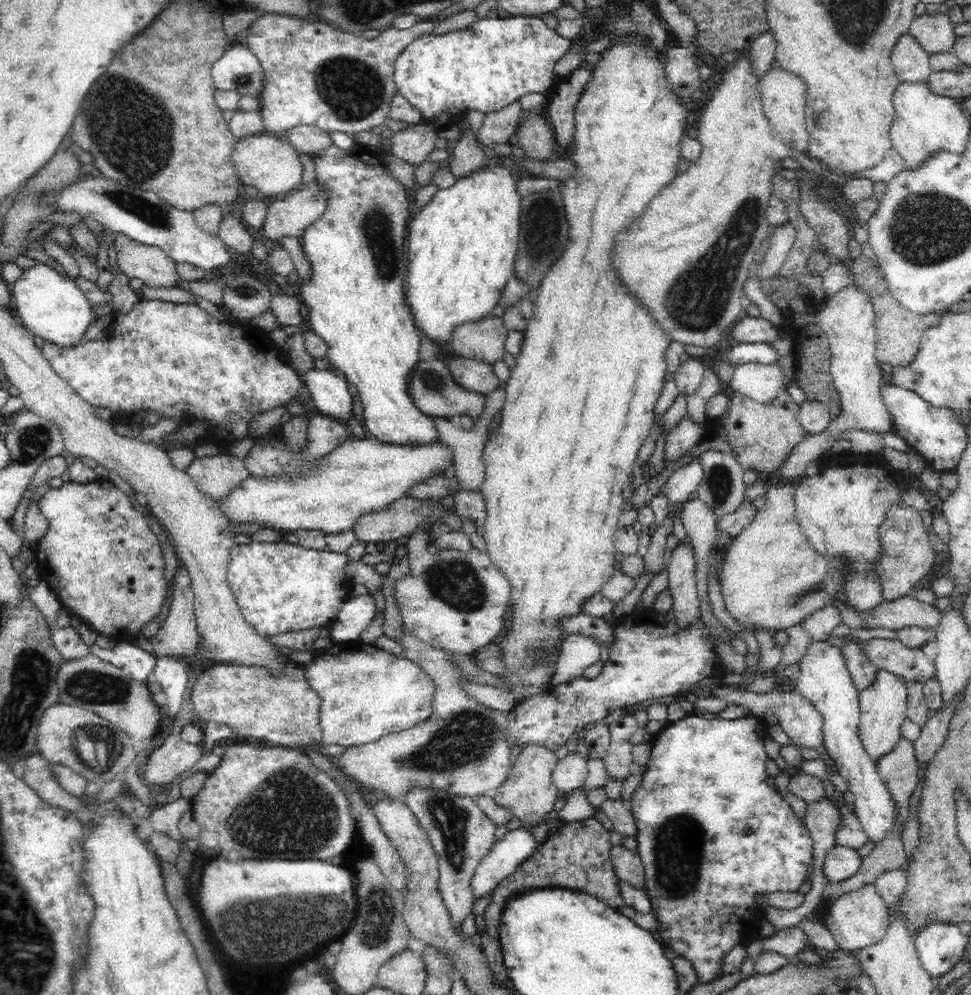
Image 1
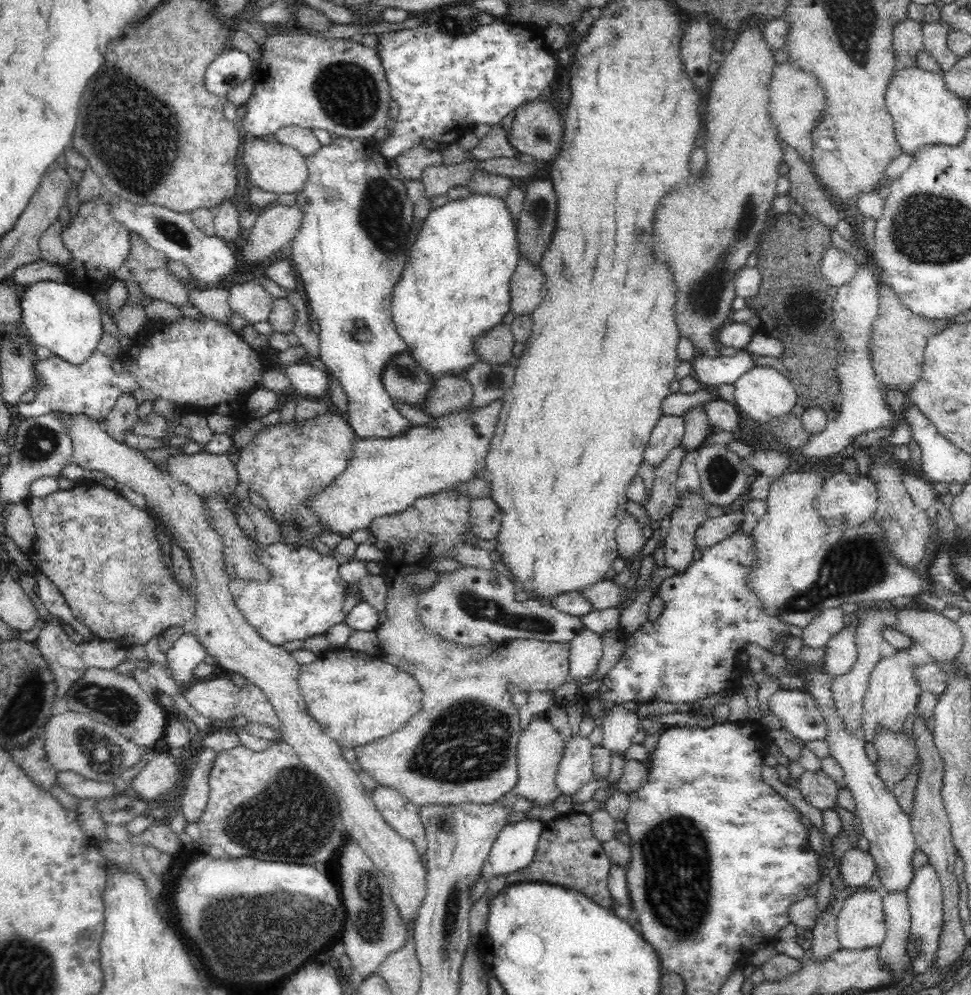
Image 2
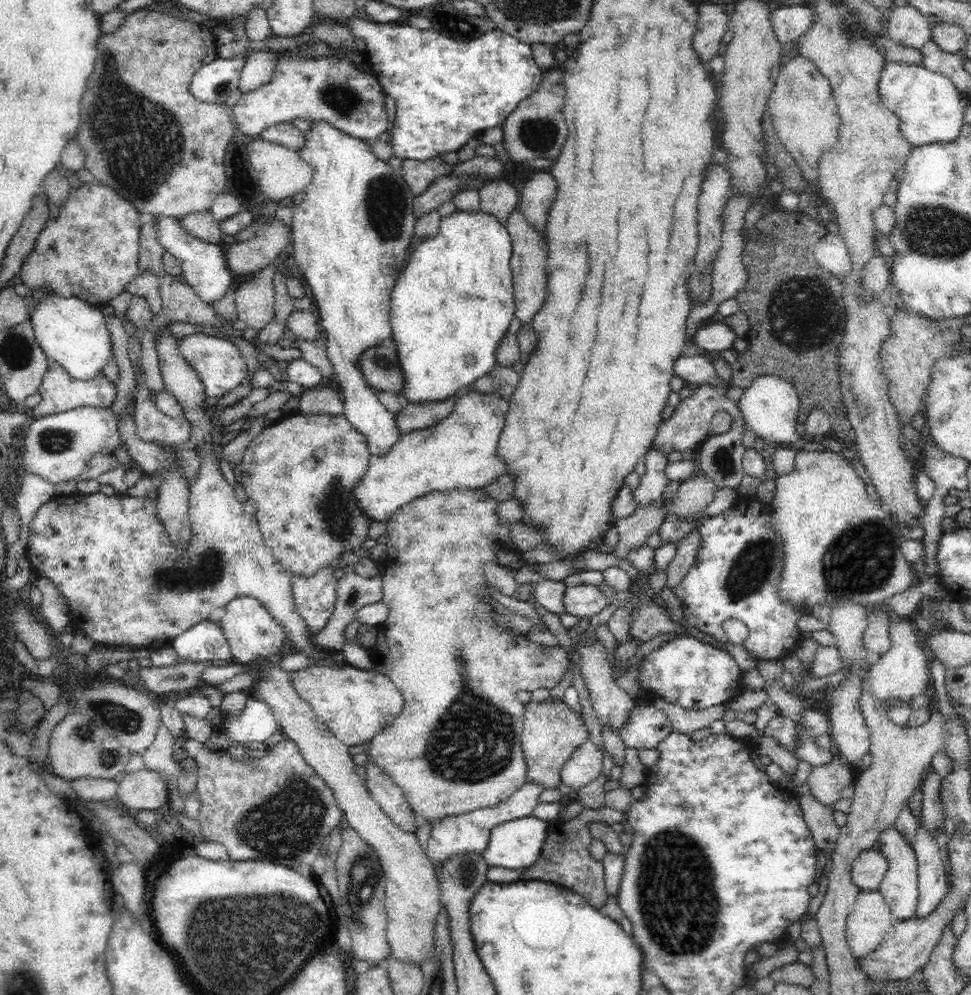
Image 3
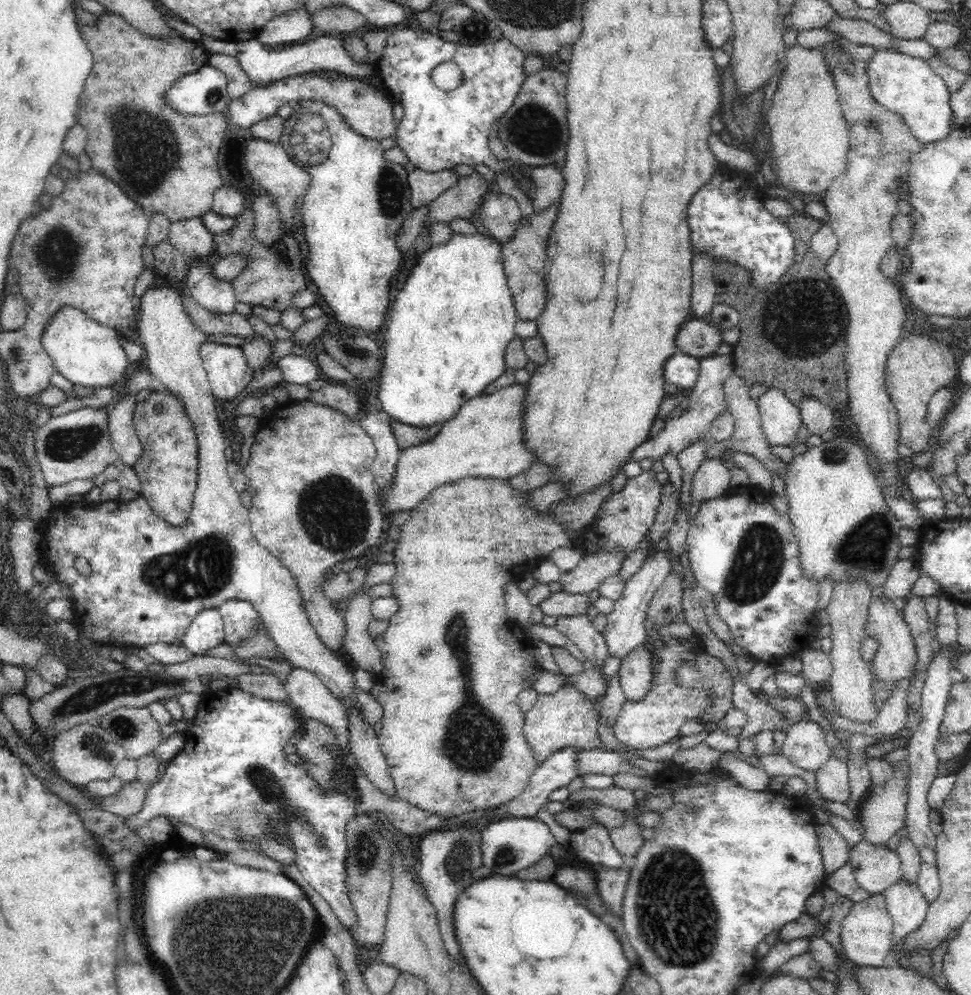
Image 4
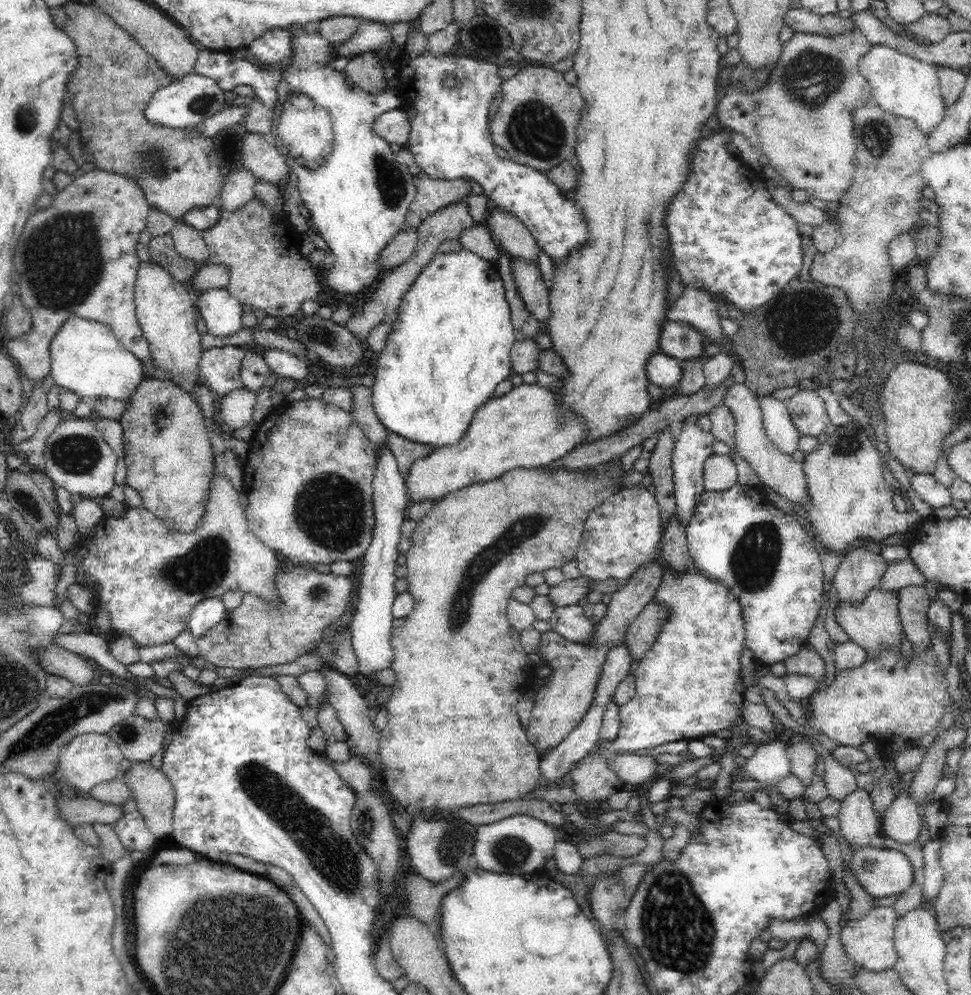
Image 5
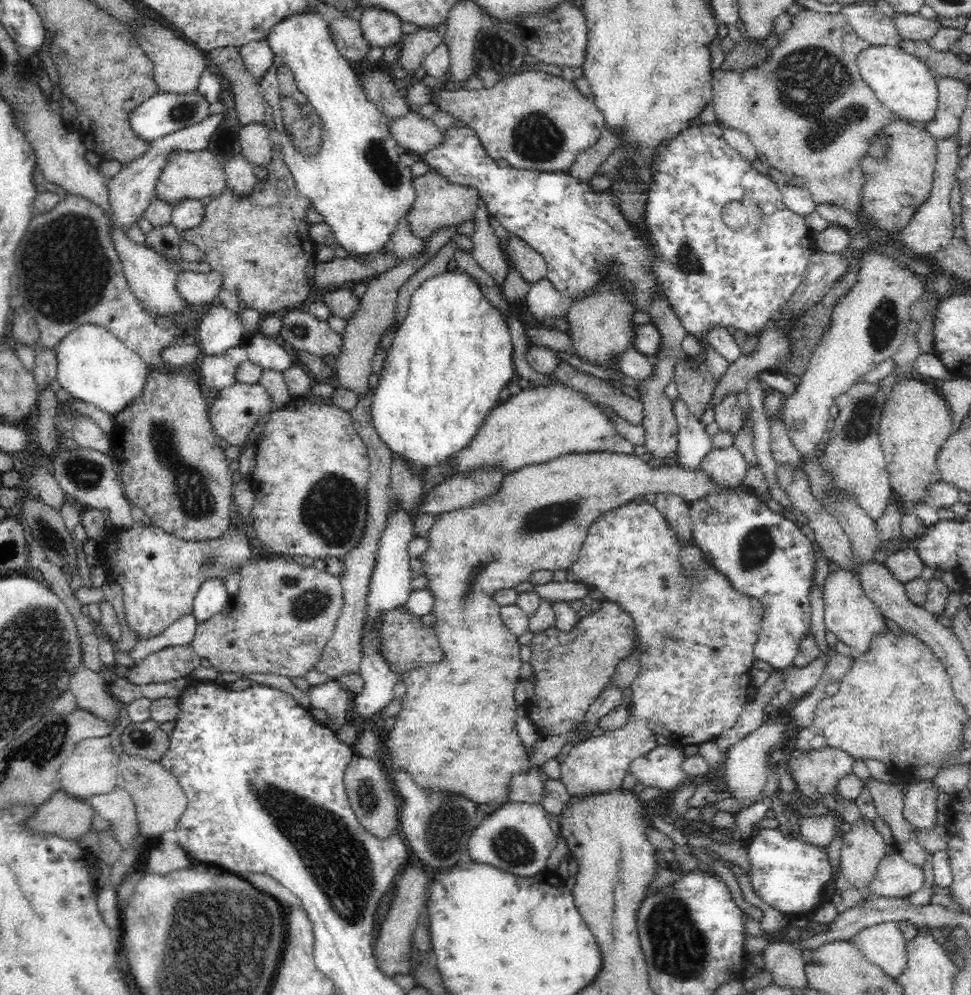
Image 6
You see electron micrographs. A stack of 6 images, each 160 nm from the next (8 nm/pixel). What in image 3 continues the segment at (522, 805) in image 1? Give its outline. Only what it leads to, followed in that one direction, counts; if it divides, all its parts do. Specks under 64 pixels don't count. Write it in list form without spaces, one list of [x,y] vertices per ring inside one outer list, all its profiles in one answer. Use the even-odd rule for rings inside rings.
[[[549,697],[545,701],[534,701],[528,703],[524,709],[524,724],[521,734],[521,745],[525,754],[527,764],[527,782],[537,782],[550,790],[561,784],[561,768],[572,753],[579,747],[590,741],[588,727],[584,724],[580,712],[574,711],[564,703],[563,698],[558,700]]]

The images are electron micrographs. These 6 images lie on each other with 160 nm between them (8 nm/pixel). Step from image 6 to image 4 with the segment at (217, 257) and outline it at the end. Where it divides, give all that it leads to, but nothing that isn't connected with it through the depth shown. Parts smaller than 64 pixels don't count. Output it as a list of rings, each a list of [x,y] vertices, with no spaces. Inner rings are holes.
[[[244,209],[242,214],[238,214],[234,219],[236,219],[236,222],[234,222],[234,226],[230,226],[230,230],[226,230],[222,234],[212,234],[212,240],[216,244],[216,254],[220,258],[226,258],[230,255],[242,255],[244,261],[246,261],[244,270],[231,282],[237,302],[252,306],[258,304],[266,308],[274,308],[274,310],[280,312],[289,309],[293,306],[294,294],[306,290],[308,287],[303,268],[294,270],[292,266],[289,266],[284,253],[278,254],[272,248],[273,244],[257,240],[253,233],[255,213],[252,209]]]

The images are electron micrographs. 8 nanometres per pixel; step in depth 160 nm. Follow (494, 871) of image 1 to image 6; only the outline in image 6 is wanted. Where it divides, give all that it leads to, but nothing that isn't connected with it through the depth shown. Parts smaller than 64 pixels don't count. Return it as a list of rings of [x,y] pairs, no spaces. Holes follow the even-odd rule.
[[[502,800],[502,804],[494,812],[483,815],[478,828],[472,832],[466,858],[518,876],[532,877],[545,872],[546,860],[557,844],[546,816],[547,812],[539,803]]]

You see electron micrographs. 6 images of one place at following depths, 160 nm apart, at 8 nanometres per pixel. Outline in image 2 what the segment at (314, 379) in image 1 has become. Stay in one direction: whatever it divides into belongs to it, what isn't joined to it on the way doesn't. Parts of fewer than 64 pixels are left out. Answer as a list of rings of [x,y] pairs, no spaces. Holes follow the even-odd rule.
[[[308,362],[290,365],[286,370],[288,384],[300,394],[316,400],[329,400],[329,383],[326,373],[314,368]]]

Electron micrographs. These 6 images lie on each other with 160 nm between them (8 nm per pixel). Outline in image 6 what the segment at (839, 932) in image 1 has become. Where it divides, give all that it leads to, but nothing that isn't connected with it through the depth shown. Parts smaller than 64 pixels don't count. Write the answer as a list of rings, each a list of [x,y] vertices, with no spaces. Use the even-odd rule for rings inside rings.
[[[897,922],[880,923],[862,930],[850,941],[888,976],[898,978],[907,969],[907,948]]]

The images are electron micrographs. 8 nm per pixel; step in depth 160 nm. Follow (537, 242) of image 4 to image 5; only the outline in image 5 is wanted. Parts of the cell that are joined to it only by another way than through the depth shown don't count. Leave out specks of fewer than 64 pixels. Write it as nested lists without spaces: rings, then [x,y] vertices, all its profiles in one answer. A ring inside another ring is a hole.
[[[511,259],[513,281],[526,310],[536,320],[546,321],[550,318],[551,308],[549,292],[544,285],[538,265],[524,259]]]

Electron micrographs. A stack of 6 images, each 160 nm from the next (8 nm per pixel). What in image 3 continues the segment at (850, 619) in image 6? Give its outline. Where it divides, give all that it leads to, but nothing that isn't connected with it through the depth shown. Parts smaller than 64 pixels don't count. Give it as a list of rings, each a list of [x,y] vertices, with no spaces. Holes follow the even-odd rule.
[[[910,619],[894,620],[889,622],[890,648],[886,654],[875,658],[870,671],[870,690],[882,703],[884,709],[888,702],[904,700],[916,703],[917,695],[930,691],[928,653],[923,646],[921,635],[912,629]]]

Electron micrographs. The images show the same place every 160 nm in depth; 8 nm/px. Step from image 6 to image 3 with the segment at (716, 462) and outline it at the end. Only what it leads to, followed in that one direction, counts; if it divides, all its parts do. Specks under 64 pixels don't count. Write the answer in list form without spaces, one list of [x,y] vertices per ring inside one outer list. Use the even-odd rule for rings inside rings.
[[[698,469],[694,477],[680,485],[675,503],[670,506],[671,511],[677,514],[680,520],[687,522],[692,514],[698,514],[714,500],[718,490],[719,488],[702,473],[702,470]]]

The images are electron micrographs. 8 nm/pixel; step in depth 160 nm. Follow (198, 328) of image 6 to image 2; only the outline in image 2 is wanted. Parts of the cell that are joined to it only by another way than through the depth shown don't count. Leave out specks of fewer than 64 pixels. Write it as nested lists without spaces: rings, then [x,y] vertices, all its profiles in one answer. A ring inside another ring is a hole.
[[[120,199],[111,209],[111,217],[139,234],[152,248],[163,252],[169,260],[180,260],[185,263],[190,276],[198,284],[220,284],[234,271],[237,258],[226,245],[226,241],[217,236],[204,234],[192,222],[190,213],[177,213],[158,205],[136,205]]]

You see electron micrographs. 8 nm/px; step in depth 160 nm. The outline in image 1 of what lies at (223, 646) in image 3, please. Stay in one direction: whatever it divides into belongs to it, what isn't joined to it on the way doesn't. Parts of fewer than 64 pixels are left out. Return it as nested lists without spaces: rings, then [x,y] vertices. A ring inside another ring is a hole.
[[[158,656],[155,657],[153,671],[167,698],[167,706],[163,714],[174,716],[180,710],[180,704],[182,704],[182,698],[184,698],[184,692],[188,686],[190,665],[185,658]]]

